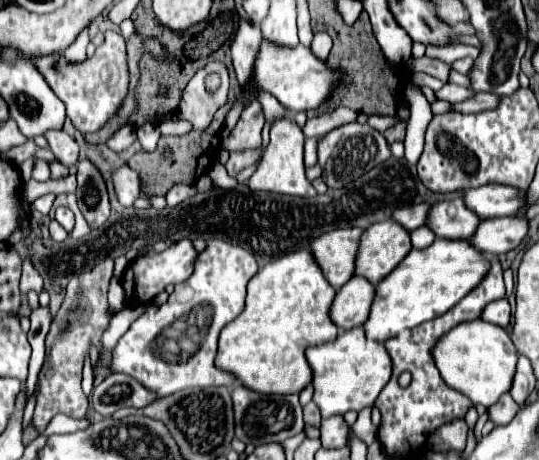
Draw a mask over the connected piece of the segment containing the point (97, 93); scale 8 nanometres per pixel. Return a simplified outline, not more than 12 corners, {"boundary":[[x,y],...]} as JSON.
{"boundary":[[112,30],[82,64],[34,58],[82,134],[128,94],[126,44]]}

